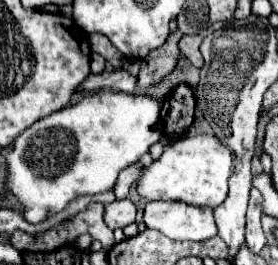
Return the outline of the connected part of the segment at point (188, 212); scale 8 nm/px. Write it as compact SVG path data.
M148 201L144 223L174 241L204 241L216 235L212 209L176 201Z

